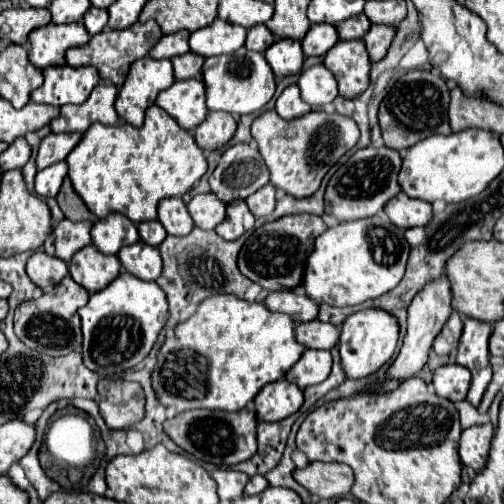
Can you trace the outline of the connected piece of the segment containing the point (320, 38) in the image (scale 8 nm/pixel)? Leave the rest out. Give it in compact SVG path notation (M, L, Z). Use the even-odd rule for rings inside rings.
M312 24L302 40L304 56L324 56L338 42L338 32L330 24Z

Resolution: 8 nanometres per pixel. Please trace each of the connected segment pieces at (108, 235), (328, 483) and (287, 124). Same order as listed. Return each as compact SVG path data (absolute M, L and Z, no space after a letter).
M112 212L92 226L92 244L104 254L118 254L124 244L134 244L138 240L136 224L120 212Z
M310 462L304 470L294 470L292 476L318 498L348 496L354 482L352 468L336 462Z
M266 110L252 122L252 138L270 170L270 182L296 198L314 194L330 166L358 142L358 136L352 118L328 112L308 112L296 120L282 120L276 110Z

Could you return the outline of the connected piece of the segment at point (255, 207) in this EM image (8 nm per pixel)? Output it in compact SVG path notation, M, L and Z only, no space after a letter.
M266 184L264 188L260 188L260 190L254 192L252 196L248 196L246 204L248 204L250 212L252 212L254 216L268 216L268 214L272 214L272 210L274 210L274 206L276 206L274 194L276 194L276 188L274 188L272 184Z

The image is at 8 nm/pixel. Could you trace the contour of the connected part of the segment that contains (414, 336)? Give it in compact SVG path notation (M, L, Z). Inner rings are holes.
M442 276L440 280L428 282L424 286L424 290L418 292L416 298L412 300L412 304L408 308L408 332L404 336L404 344L402 344L400 354L396 356L396 360L386 370L386 380L402 382L402 380L406 380L406 378L410 378L410 376L414 376L422 370L422 366L428 360L432 340L442 330L442 326L446 324L450 314L452 314L452 308L450 308L450 282L446 280L446 276Z

